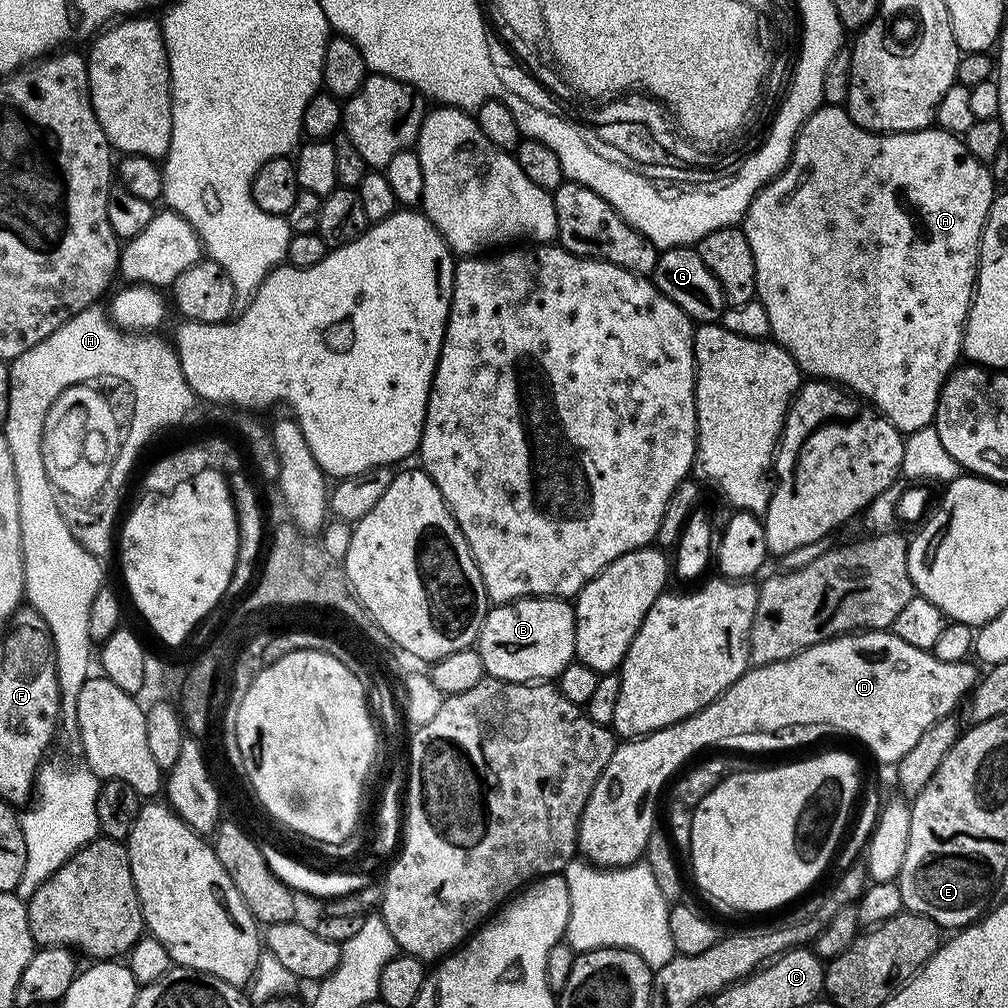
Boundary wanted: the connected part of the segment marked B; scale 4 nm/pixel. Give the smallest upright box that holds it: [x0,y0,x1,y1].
[478,596,576,684]

